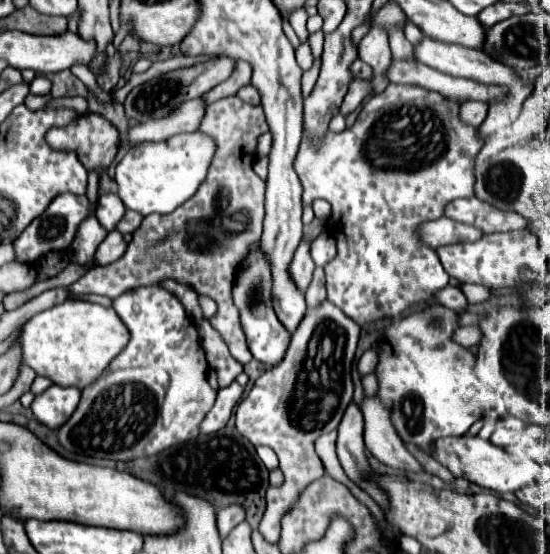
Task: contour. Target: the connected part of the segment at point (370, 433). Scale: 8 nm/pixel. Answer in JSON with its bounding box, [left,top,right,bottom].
[359,394,421,472]

